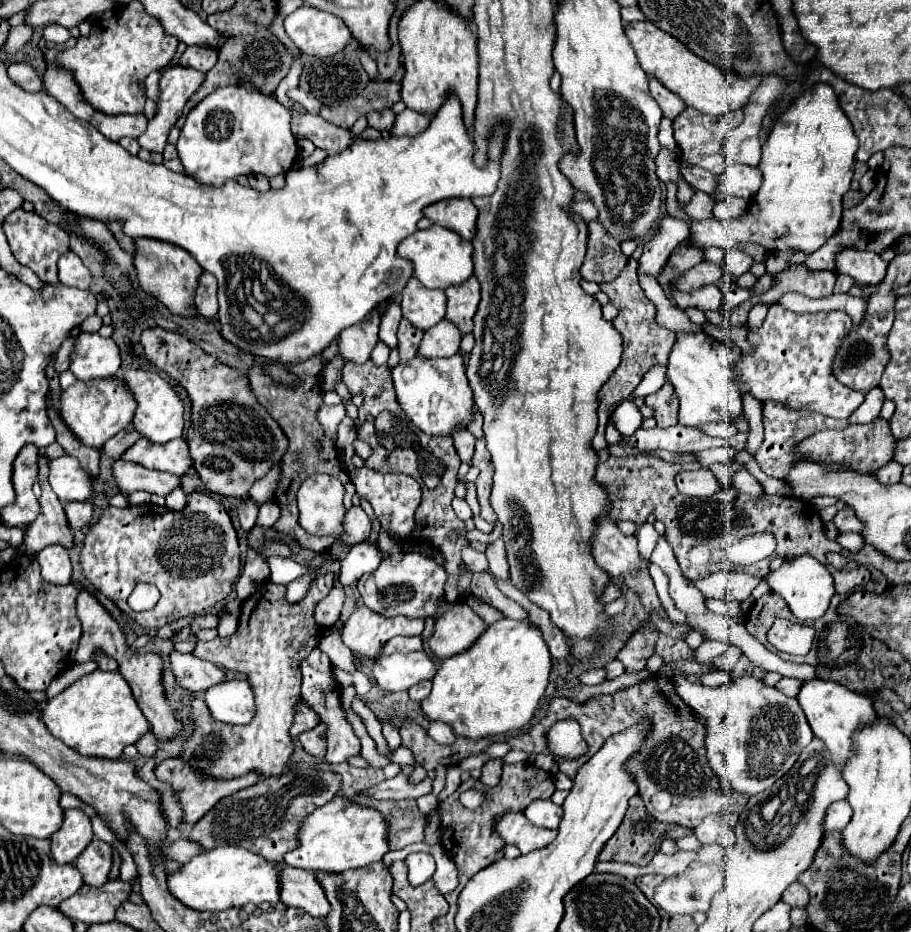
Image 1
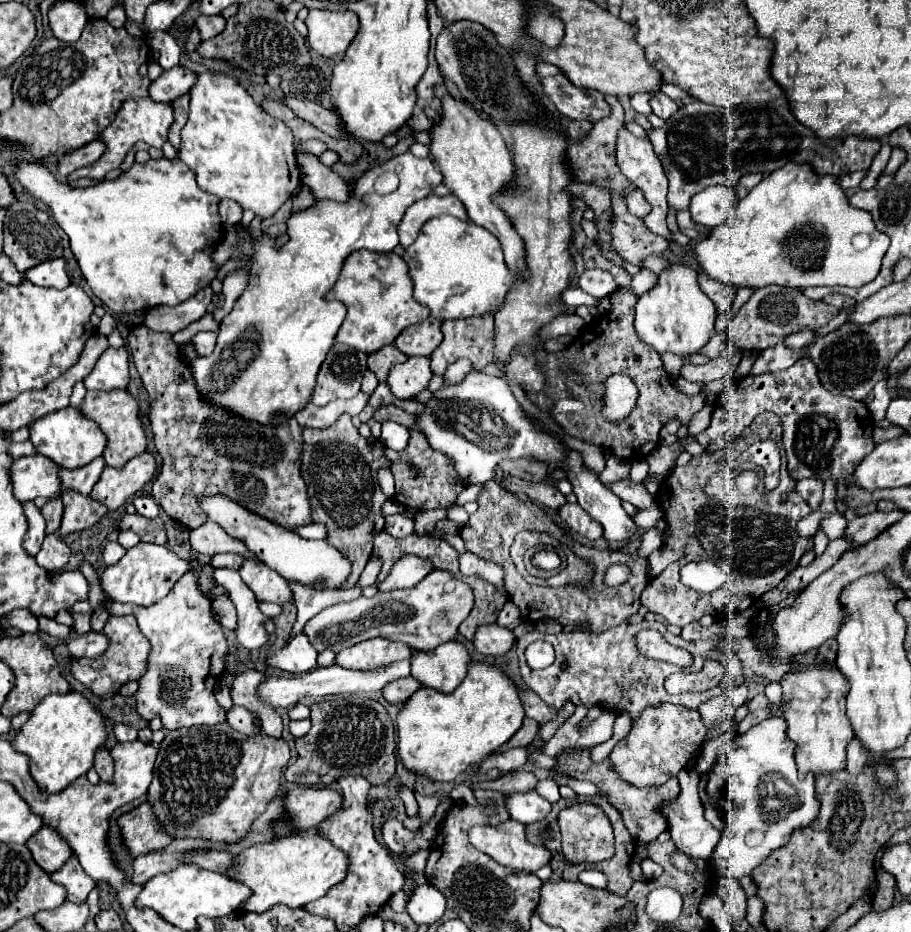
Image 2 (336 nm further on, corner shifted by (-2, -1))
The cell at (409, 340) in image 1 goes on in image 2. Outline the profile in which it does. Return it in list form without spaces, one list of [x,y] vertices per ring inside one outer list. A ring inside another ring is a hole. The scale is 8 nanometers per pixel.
[[[389,344],[389,346],[369,354],[367,366],[377,374],[379,382],[385,382],[387,376],[389,376],[391,366],[397,364],[397,362],[403,362],[403,360],[407,360],[407,356],[403,352],[399,352],[399,348],[395,348],[395,344]]]

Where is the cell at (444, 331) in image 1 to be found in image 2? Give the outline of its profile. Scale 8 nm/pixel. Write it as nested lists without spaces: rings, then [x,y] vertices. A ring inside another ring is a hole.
[[[409,356],[405,362],[395,364],[395,368],[391,368],[387,384],[397,398],[407,400],[425,390],[431,378],[433,372],[429,368],[429,356]]]

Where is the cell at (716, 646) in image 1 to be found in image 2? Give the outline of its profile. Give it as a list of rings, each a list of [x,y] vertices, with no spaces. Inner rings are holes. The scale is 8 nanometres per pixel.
[[[655,704],[639,714],[627,738],[613,748],[609,758],[615,772],[635,786],[665,784],[669,776],[675,776],[689,760],[699,756],[705,732],[707,728],[701,722],[699,710],[679,704]]]

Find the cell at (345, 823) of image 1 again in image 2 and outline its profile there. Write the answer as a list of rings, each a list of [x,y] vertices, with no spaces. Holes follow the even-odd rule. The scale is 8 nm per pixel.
[[[295,832],[283,838],[255,844],[243,850],[235,858],[235,866],[229,872],[233,880],[247,884],[253,890],[251,900],[247,900],[245,910],[265,912],[275,904],[285,904],[289,908],[301,908],[317,898],[321,898],[331,886],[339,884],[347,876],[349,856],[335,848],[331,840],[311,832]]]

